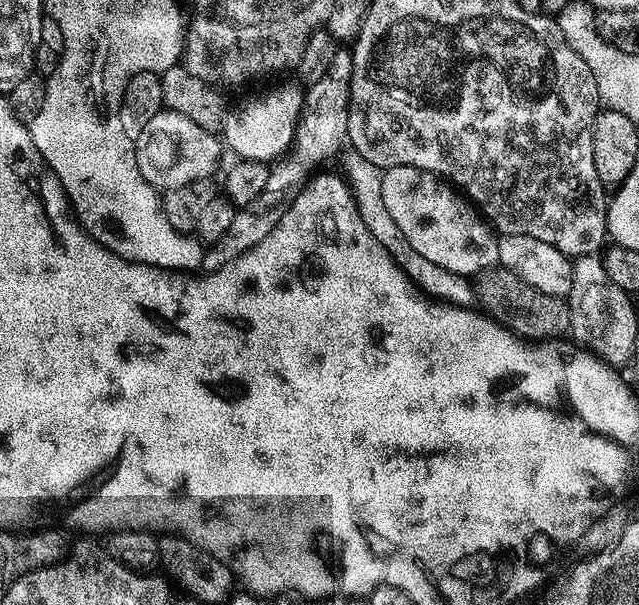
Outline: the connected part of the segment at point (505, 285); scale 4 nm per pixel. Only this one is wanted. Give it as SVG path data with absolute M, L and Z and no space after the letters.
M499 266L483 273L475 281L474 296L492 320L528 342L559 341L569 335L572 327L572 312L565 297L542 294L542 290L534 290L530 282L522 282L518 274Z

